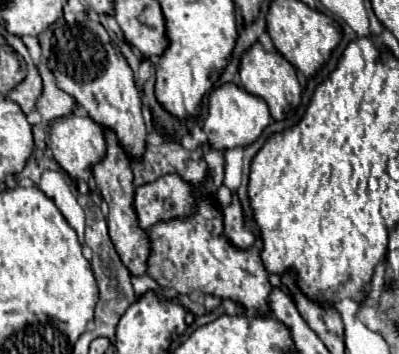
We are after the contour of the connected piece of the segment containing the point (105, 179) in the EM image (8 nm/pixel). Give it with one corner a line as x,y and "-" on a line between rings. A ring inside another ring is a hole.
112,130
104,132
106,136
106,154
104,158
94,164
92,174
94,180
98,184
98,190
102,192
102,198
108,202
110,206
110,216
108,216
108,230
110,230
110,238
120,254
120,260
124,262
124,266
134,274
134,276
142,276
146,274
146,260
150,256
150,240
146,230
142,230
138,226
138,218
132,206
134,200
134,182
132,182
132,170
130,170
130,158
126,154
126,150
120,146
116,134

